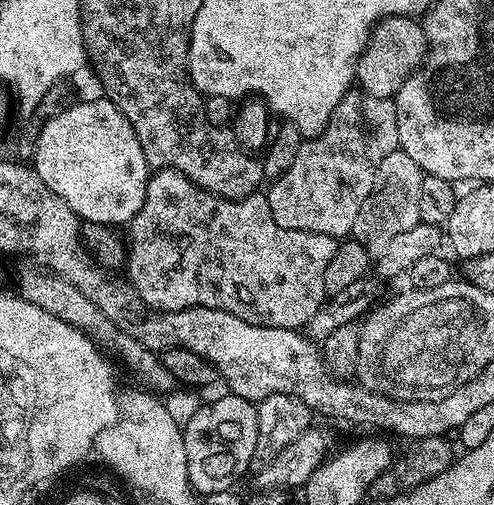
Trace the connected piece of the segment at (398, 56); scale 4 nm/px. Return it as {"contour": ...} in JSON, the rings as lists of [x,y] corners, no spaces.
{"contour":[[[386,16],[371,29],[371,36],[367,39],[359,60],[355,63],[355,80],[364,92],[373,94],[377,98],[392,99],[399,87],[408,80],[416,68],[423,62],[423,55],[427,52],[427,40],[423,36],[423,28],[418,19],[410,16]]]}

